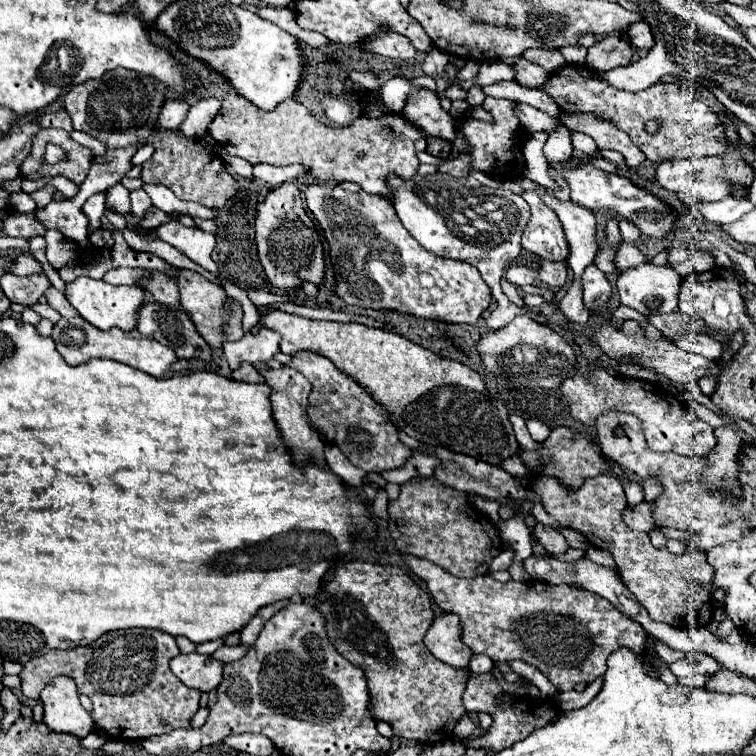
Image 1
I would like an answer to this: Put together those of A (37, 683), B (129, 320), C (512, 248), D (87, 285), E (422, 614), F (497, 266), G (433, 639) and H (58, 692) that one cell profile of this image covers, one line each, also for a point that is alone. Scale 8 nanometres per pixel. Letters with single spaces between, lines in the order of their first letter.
A
B D
C F
E
G
H

